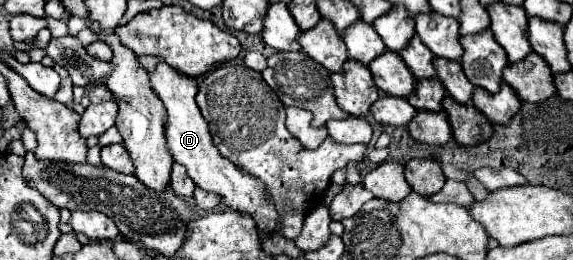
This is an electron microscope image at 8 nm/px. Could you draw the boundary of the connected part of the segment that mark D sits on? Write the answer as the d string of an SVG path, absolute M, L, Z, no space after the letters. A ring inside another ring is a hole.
M160 59L156 71L150 75L150 85L152 85L154 93L162 99L162 103L168 111L168 119L166 119L168 143L166 145L168 145L172 159L186 167L188 175L192 177L192 181L198 187L222 197L226 207L230 207L242 215L250 215L256 221L258 233L262 233L266 237L274 235L276 229L280 227L280 217L276 215L276 209L272 207L272 199L268 199L268 193L264 193L264 185L256 177L252 177L250 173L242 171L238 165L234 165L232 161L222 157L220 151L216 149L216 145L212 143L208 123L202 117L202 113L196 105L196 99L194 99L198 93L196 79L178 75L172 67L168 67L168 63L164 63L164 59Z

